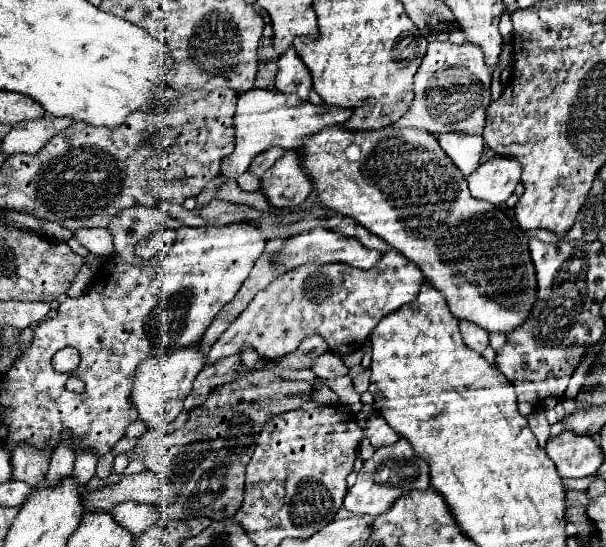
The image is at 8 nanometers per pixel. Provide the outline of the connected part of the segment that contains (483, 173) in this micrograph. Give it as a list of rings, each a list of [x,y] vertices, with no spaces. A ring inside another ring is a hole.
[[[496,155],[480,163],[466,181],[470,185],[472,197],[500,205],[512,195],[516,183],[520,183],[520,173],[522,165],[518,165],[518,161],[512,157]]]

